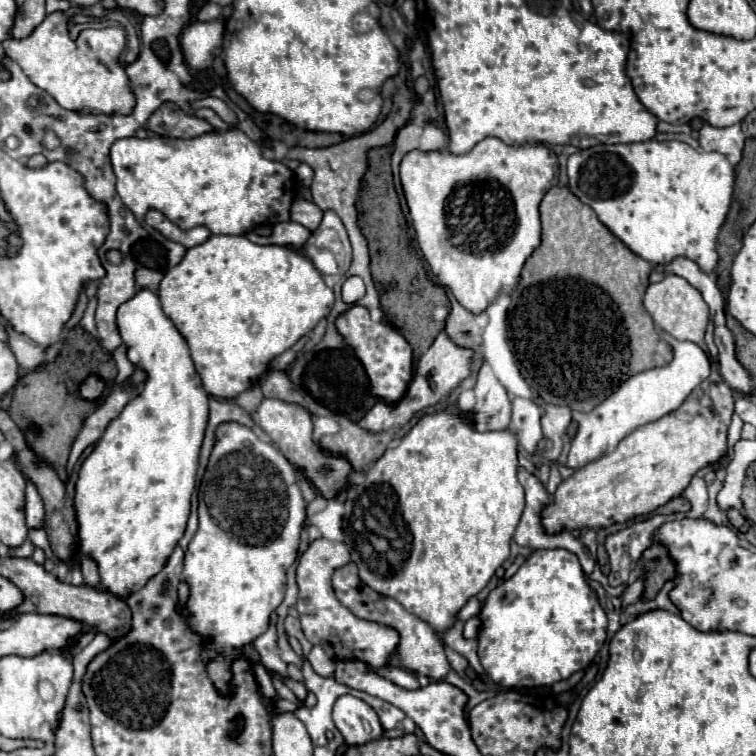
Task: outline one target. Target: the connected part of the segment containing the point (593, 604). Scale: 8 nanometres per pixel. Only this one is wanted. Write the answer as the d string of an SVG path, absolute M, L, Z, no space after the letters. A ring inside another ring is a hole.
M566 549L534 551L518 573L498 585L486 599L480 611L480 633L478 633L478 657L490 679L508 689L522 687L548 687L572 673L582 671L596 657L607 637L608 619L598 603L596 593L590 589L578 557Z

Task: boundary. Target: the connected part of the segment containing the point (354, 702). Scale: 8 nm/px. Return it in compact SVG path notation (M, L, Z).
M354 695L338 697L334 705L334 723L348 745L364 745L382 737L382 725L370 705Z

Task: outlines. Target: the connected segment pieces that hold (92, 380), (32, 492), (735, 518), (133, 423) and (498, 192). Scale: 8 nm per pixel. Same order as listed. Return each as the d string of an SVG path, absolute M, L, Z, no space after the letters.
M88 375L88 377L82 381L82 385L80 385L80 397L86 399L86 401L96 401L96 399L102 395L104 387L106 387L106 385L104 385L104 381L102 381L100 377Z
M30 483L26 487L26 525L28 529L40 529L44 525L44 505L38 491Z
M730 509L728 511L728 521L738 529L738 531L748 531L750 529L750 525L748 525L748 521L742 517L742 513L738 513L736 509Z
M142 289L126 301L126 305L118 309L118 329L128 345L128 359L144 369L148 379L144 391L130 401L114 421L110 421L94 451L84 459L76 481L74 511L82 555L96 561L102 585L110 593L126 599L162 571L178 539L184 535L190 513L190 495L196 483L198 453L208 425L208 393L202 389L198 373L194 373L186 341L182 341L178 329L174 329L170 319L162 313L156 293Z
M486 137L466 155L412 149L400 163L400 181L412 217L412 227L424 259L440 285L448 287L458 303L470 313L482 313L496 301L498 293L512 293L520 271L532 251L540 245L538 205L544 193L556 185L556 153L542 145L510 147L496 137Z

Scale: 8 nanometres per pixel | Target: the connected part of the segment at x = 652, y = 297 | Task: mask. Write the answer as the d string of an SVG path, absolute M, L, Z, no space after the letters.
M666 275L660 283L650 283L646 289L644 307L660 329L670 333L678 341L692 341L692 343L700 345L702 349L706 349L704 333L706 333L706 325L710 321L708 305L704 303L700 291L694 289L686 279L676 277L676 275Z

